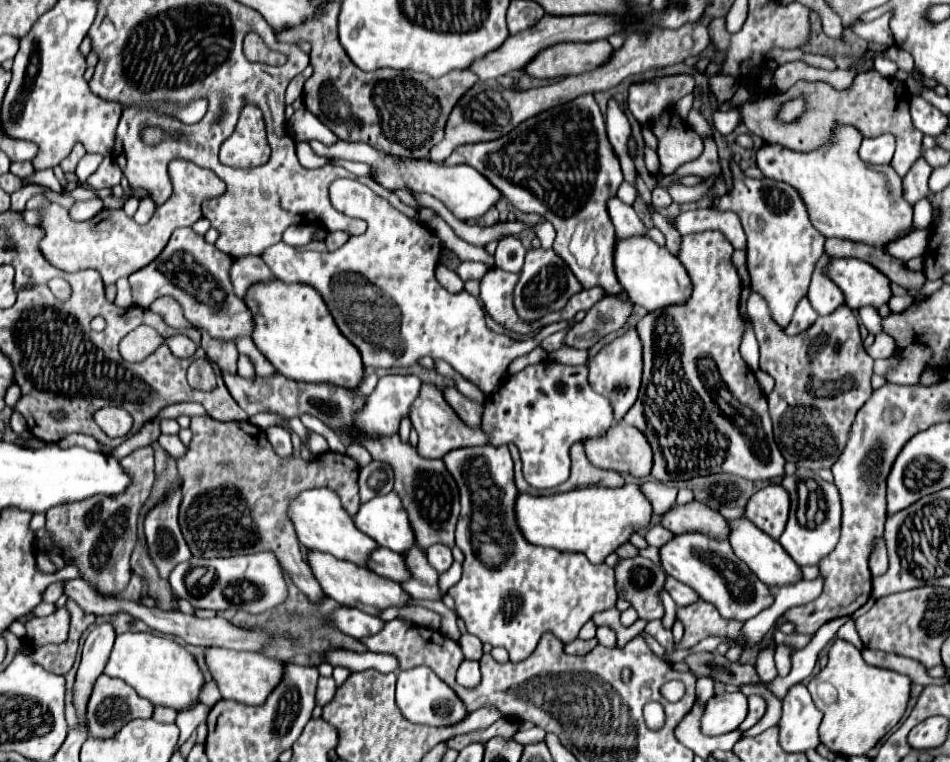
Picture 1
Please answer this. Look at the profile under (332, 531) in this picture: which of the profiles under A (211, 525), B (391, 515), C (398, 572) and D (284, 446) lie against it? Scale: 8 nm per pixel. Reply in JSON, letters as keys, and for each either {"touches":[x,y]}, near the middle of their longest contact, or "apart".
{"A":{"touches":[306,490]},"B":{"touches":[364,533]},"C":{"touches":[370,556]},"D":"apart"}

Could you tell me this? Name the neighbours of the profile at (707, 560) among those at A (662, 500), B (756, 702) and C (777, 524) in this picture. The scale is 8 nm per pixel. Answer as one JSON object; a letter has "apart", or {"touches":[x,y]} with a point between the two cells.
{"A":"apart","B":"apart","C":"apart"}

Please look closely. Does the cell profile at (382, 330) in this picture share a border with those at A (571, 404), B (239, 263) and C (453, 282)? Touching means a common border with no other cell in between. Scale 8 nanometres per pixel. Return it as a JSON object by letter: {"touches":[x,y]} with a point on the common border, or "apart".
{"A":{"touches":[499,387]},"B":{"touches":[267,266]},"C":{"touches":[441,283]}}

